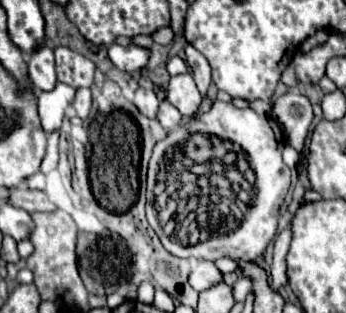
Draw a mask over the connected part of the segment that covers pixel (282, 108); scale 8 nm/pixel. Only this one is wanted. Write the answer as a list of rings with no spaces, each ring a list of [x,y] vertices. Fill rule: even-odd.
[[[284,93],[272,103],[270,117],[280,125],[284,137],[290,147],[294,147],[300,155],[304,151],[304,143],[308,137],[308,129],[312,123],[312,105],[308,97],[300,93]]]

